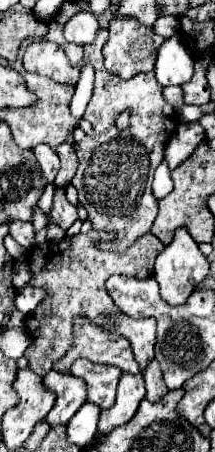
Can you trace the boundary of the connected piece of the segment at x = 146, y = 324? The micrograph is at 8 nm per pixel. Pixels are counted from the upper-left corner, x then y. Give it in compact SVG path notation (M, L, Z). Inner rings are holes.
M151 232L141 236L132 246L130 246L123 253L113 253L108 251L102 251L97 246L97 242L89 238L89 234L79 234L75 238L65 238L63 242L55 242L55 256L49 258L49 262L45 266L43 260L35 260L37 262L37 268L31 268L31 282L33 286L43 286L47 288L47 298L35 308L33 314L27 316L27 328L33 336L33 344L31 348L27 350L25 358L29 358L29 368L33 372L37 372L37 376L45 376L45 372L51 370L51 364L55 360L59 360L67 350L69 350L69 344L73 344L73 334L71 334L71 324L73 324L73 318L77 316L89 316L89 320L97 322L99 326L103 326L107 332L117 332L117 334L123 334L129 342L131 342L131 348L133 348L133 354L135 354L135 360L137 364L141 366L141 372L145 372L147 364L155 358L153 354L153 346L155 346L155 332L157 332L157 322L153 318L141 318L141 320L133 320L129 316L125 316L123 312L117 312L117 306L111 302L109 294L107 294L107 288L105 288L105 282L109 276L113 274L119 274L119 276L137 276L137 278L149 278L153 274L153 262L157 258L157 254L165 248Z

